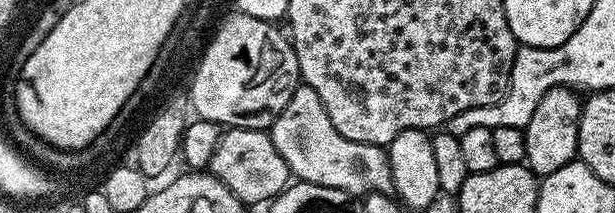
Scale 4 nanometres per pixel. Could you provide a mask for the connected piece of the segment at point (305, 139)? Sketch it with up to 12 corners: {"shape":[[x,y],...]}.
{"shape":[[296,87],[269,134],[296,180],[356,197],[390,192],[384,148],[333,129]]}

